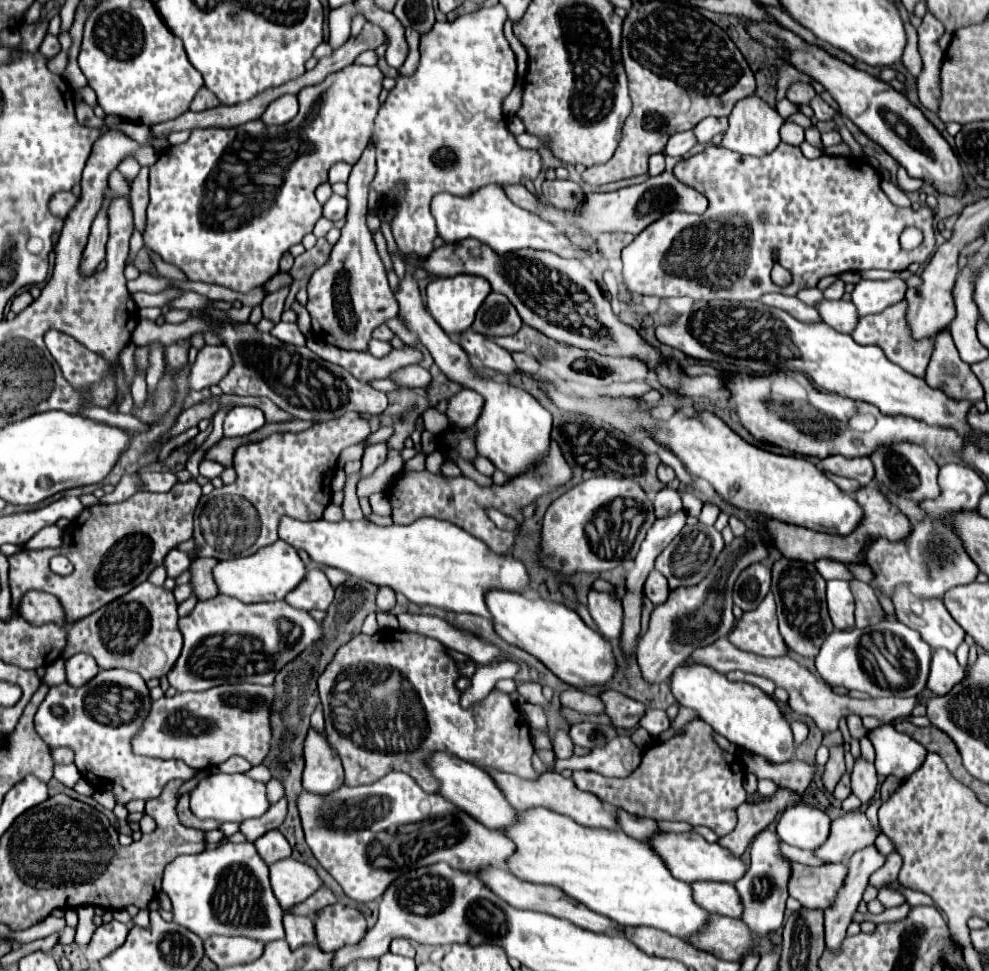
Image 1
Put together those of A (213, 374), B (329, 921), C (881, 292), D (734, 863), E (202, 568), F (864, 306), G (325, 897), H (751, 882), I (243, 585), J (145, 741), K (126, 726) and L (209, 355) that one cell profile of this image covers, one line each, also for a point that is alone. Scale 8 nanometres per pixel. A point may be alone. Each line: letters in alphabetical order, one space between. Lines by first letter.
A L
B
C F
D
E
G
H
I
J
K

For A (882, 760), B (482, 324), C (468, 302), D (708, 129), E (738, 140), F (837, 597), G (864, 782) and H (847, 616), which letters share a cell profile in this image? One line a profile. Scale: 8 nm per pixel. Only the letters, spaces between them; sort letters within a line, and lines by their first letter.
A
B
C
D
E
F H
G

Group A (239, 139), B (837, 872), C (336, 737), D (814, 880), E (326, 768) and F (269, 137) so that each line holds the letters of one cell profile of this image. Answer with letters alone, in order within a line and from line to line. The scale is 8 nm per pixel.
A F
B D
C
E

